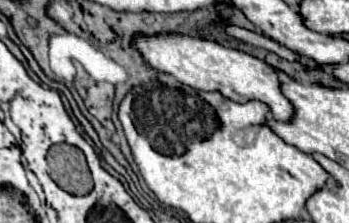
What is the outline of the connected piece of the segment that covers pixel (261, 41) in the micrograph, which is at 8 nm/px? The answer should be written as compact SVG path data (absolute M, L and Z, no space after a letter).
M229 25L229 27L227 27L227 33L229 33L229 35L233 35L235 39L241 39L241 41L251 43L251 45L255 45L255 47L261 47L261 49L273 51L273 53L277 53L277 55L279 55L279 57L283 57L283 59L289 59L289 61L301 59L301 61L305 61L305 57L299 57L299 55L297 55L297 53L293 53L291 49L287 49L287 47L279 45L277 41L273 41L273 39L269 39L269 37L265 37L265 35L259 35L259 33L253 33L253 31L241 29L241 27L237 27L237 25Z

